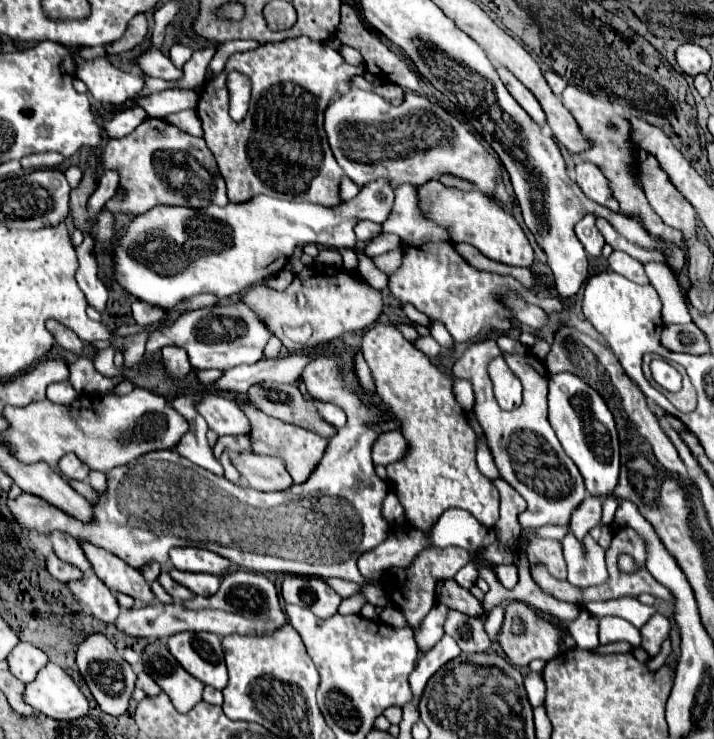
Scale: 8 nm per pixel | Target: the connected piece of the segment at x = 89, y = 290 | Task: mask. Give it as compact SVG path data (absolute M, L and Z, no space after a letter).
M86 232L84 242L76 248L76 256L78 256L76 282L82 288L82 292L86 294L88 304L92 304L98 312L102 312L106 306L106 300L108 300L108 290L98 276L94 248L96 248L96 240L92 240L92 234L88 236L88 232Z

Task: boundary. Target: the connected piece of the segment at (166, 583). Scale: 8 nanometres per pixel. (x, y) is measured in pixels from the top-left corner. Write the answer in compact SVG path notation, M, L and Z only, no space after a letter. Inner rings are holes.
M166 570L160 574L158 582L162 584L162 588L164 588L174 600L190 600L190 598L196 596L196 594L190 592L186 586L182 586L182 584L178 584L178 582L174 582L174 580L170 580L170 574L168 574Z

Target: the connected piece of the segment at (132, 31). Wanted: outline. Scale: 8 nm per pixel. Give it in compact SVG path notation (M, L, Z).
M138 14L130 20L124 36L120 40L116 40L114 44L108 44L106 50L108 54L120 54L120 52L126 52L126 50L132 50L136 44L140 44L144 40L148 32L148 24L146 24L146 18L144 14Z

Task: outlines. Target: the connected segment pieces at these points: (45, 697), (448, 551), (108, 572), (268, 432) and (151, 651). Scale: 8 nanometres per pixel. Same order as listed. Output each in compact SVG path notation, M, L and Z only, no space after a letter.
M52 662L38 672L34 684L26 684L24 700L54 720L76 720L90 712L90 702L78 684L66 670Z
M426 548L424 552L420 552L420 556L412 562L410 568L406 568L406 574L408 574L408 580L402 584L402 594L404 594L404 600L398 602L400 610L404 612L408 624L412 628L416 628L422 618L430 612L430 608L434 606L436 602L436 596L434 596L434 588L436 588L436 580L446 580L446 578L454 578L456 572L460 568L464 568L468 564L468 552L462 550L462 548Z
M80 542L80 548L84 550L86 558L90 560L96 576L112 592L128 594L128 596L132 596L136 600L142 600L146 604L150 604L154 600L154 594L152 594L148 582L144 580L144 576L140 574L140 570L130 568L116 554L104 550L100 546L94 546L90 542Z
M234 398L234 400L238 402L238 406L242 408L242 412L250 420L250 432L248 432L248 436L252 440L252 452L260 454L260 456L278 456L280 460L284 460L286 470L292 476L292 480L296 484L304 482L310 476L310 472L314 470L314 464L318 464L318 460L322 458L328 440L322 438L322 436L316 436L310 430L304 430L304 428L294 426L294 424L286 424L286 422L282 422L278 418L272 418L272 416L264 414L250 400L244 400L244 398Z
M166 640L150 642L142 652L142 664L146 674L170 696L174 708L186 714L202 700L204 684L188 674L178 660L168 652Z

